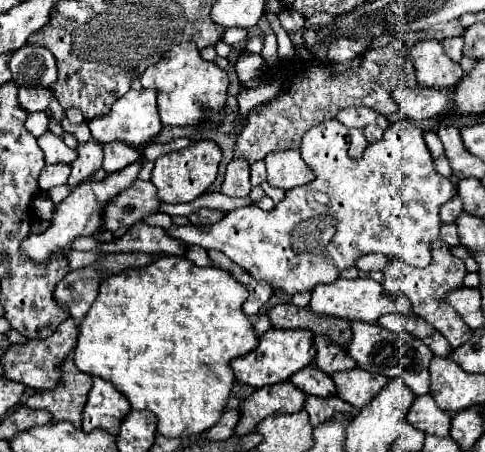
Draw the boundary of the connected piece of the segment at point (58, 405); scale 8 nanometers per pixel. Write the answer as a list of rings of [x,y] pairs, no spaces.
[[[67,358],[63,362],[63,378],[61,384],[55,390],[37,392],[31,398],[27,398],[29,408],[43,408],[53,414],[53,422],[69,420],[75,428],[81,428],[83,420],[83,406],[87,402],[87,394],[93,386],[93,378],[89,374],[83,374],[79,368],[75,368],[73,358]]]

